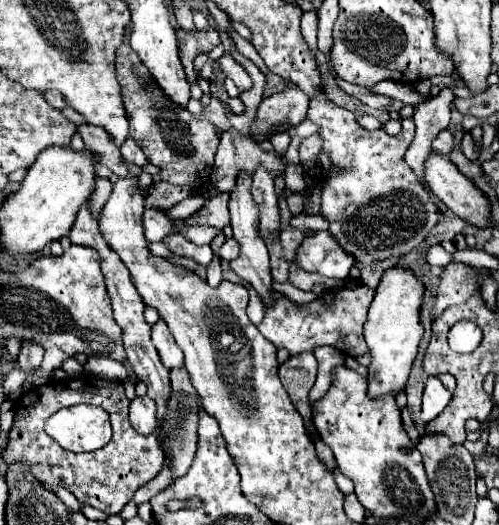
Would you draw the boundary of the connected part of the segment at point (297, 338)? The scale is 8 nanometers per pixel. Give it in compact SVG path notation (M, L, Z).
M359 285L355 289L327 289L315 301L301 307L283 297L265 307L265 317L257 327L267 341L271 341L277 349L287 349L291 355L311 351L317 345L331 345L351 357L359 357L363 353L369 353L369 347L363 339L363 323L367 321L367 311L373 297L375 291L367 285Z

